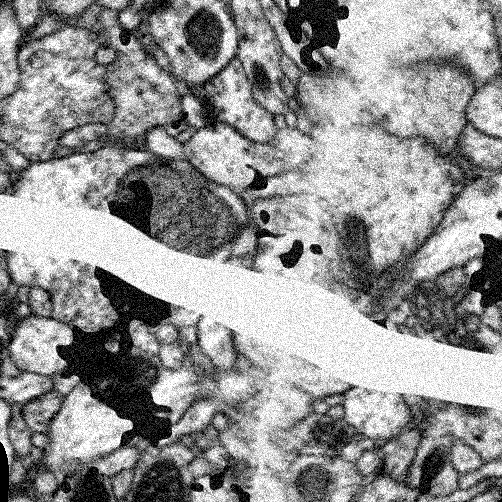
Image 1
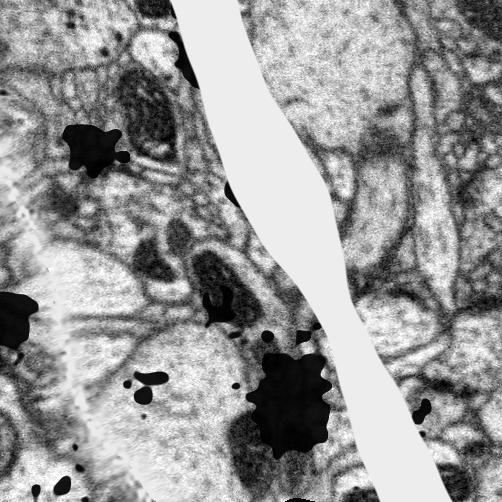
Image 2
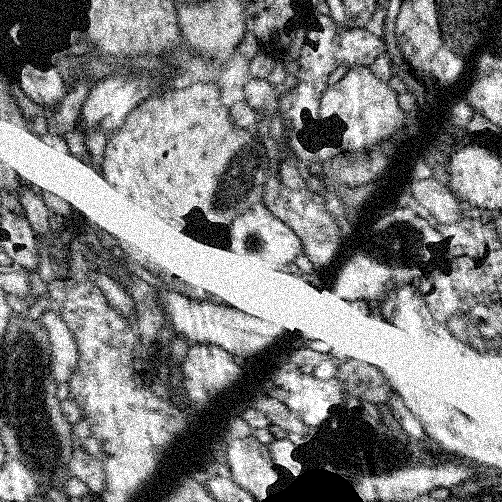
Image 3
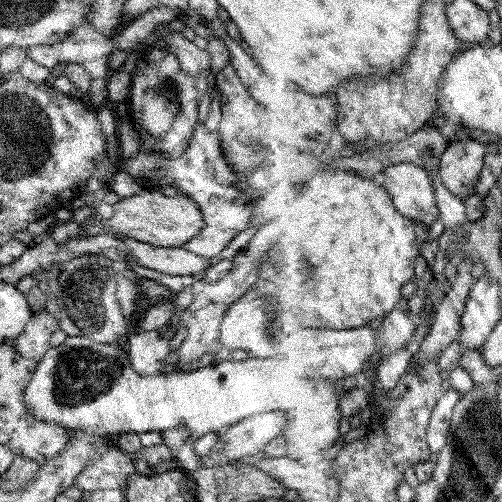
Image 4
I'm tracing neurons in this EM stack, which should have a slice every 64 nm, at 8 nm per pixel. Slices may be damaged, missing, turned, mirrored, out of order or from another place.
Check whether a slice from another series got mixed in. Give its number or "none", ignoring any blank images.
2

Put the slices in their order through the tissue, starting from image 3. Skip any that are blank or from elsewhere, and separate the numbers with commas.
3, 4, 1

